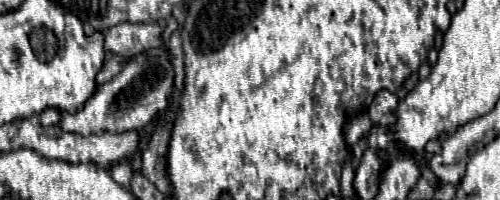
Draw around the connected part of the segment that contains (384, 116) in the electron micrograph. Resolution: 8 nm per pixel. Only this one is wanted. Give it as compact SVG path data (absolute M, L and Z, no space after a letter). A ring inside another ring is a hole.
M388 90L378 92L374 102L370 104L370 120L372 120L372 124L384 124L384 126L394 124L396 106L398 106L398 98L392 92L388 92Z

